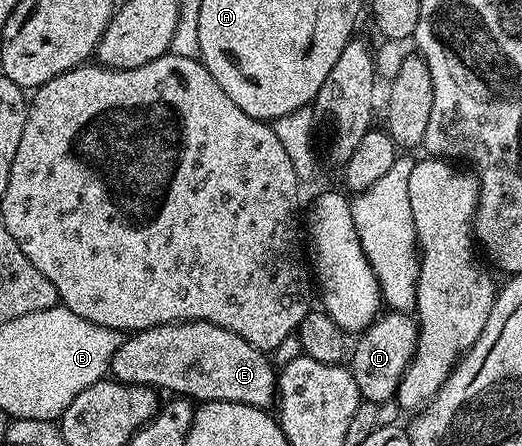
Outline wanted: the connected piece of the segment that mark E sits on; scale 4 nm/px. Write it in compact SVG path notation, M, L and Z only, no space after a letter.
M207 321L175 322L173 325L157 325L151 329L139 329L131 332L123 340L122 345L116 351L116 355L112 355L109 376L115 381L123 381L125 385L148 385L158 391L167 389L170 395L179 395L202 403L207 401L240 402L245 405L256 406L258 409L266 409L273 406L276 401L276 369L270 366L270 361L266 357L269 356L263 350L252 347L247 340L241 339L235 332L228 331L218 324L208 323Z

